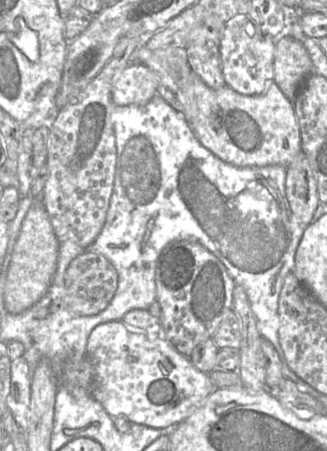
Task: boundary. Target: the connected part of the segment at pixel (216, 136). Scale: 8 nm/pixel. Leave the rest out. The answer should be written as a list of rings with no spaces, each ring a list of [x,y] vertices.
[[[194,76],[198,115],[192,130],[199,142],[222,161],[237,167],[288,167],[302,151],[301,133],[293,102],[271,82],[261,95],[242,95],[227,85],[214,90]]]

